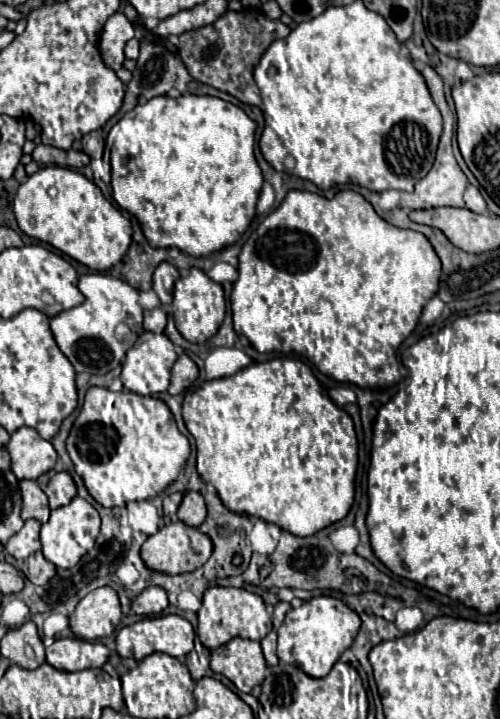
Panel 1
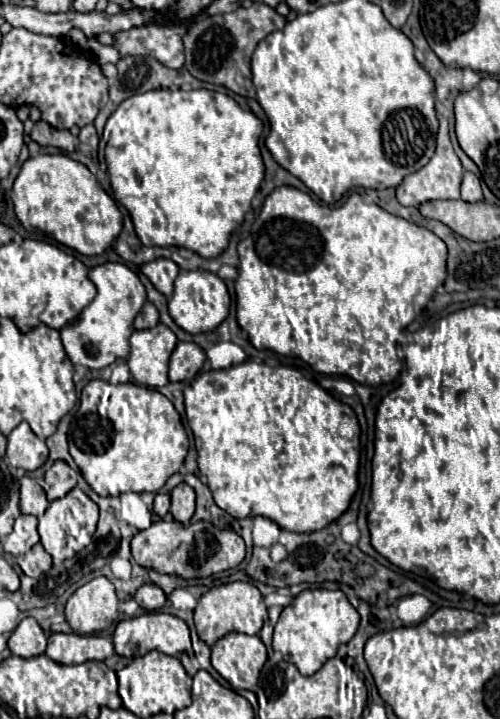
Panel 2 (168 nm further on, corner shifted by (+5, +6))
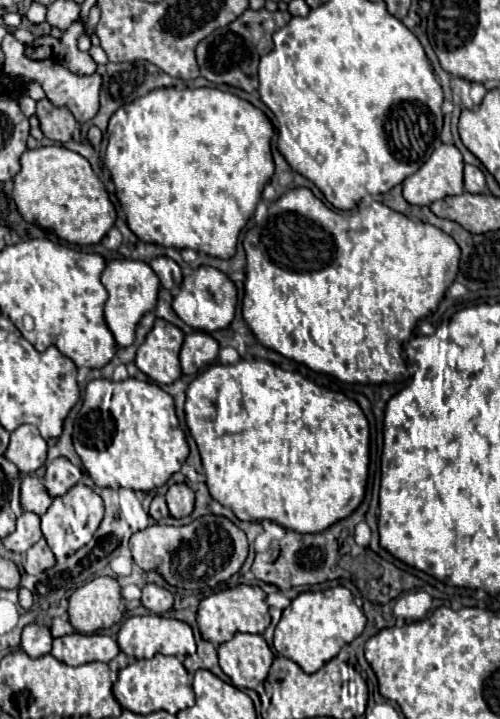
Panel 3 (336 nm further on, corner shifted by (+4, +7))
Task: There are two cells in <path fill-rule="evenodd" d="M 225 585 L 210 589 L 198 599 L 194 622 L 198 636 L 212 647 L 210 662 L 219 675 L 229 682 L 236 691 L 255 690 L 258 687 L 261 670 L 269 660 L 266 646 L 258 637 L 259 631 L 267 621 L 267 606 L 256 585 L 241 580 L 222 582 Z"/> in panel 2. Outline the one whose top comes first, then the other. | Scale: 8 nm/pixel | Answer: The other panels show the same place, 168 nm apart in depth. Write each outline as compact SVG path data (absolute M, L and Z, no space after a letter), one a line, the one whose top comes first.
M241 580L222 583L225 585L221 585L221 587L211 585L210 589L198 599L194 612L197 634L210 648L228 633L258 635L268 618L268 608L263 602L261 592L255 587L256 585Z
M228 633L212 645L210 662L236 691L255 690L261 670L269 660L266 646L258 635Z

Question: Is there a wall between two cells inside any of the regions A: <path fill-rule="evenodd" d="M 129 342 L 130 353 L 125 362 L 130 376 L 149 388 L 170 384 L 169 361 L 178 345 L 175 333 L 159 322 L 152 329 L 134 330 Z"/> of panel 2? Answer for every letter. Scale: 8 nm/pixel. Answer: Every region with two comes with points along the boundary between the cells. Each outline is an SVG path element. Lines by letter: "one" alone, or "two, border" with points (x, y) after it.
A: one

